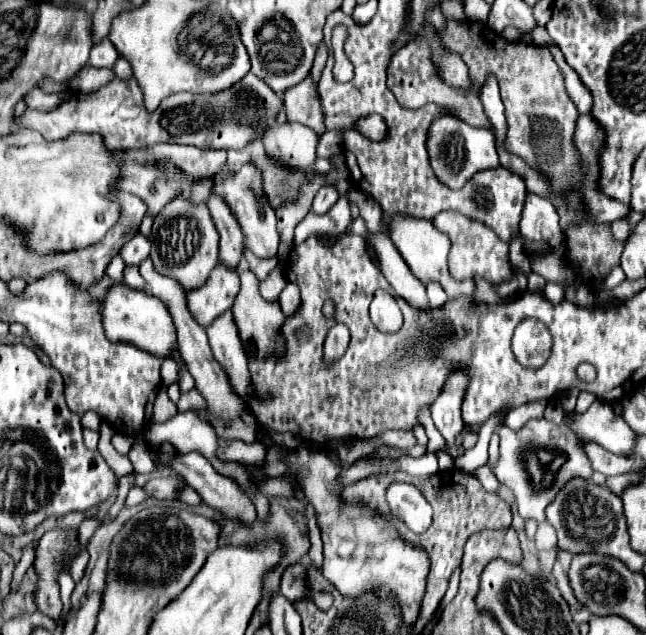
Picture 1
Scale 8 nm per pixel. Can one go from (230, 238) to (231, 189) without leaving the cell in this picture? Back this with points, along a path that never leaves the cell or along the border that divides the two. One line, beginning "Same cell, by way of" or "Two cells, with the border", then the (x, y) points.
Two cells, with the border (206, 203), (214, 191), (225, 199), (225, 202), (231, 207), (235, 218), (239, 221), (242, 233), (244, 234), (244, 245), (247, 249)

